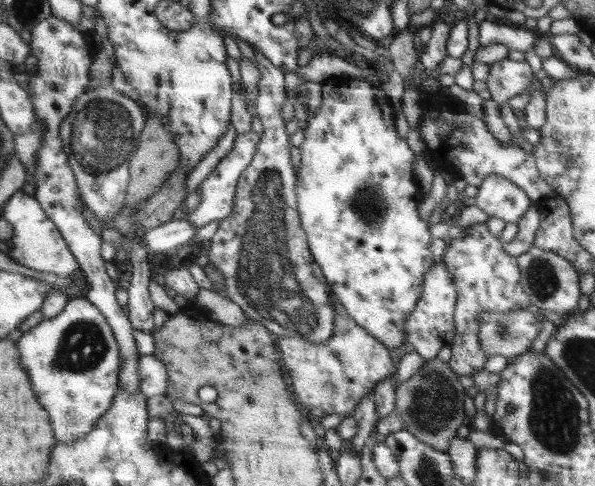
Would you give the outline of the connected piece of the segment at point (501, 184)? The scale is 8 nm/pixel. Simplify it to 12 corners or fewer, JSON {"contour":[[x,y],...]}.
{"contour":[[488,176],[471,202],[489,218],[517,224],[531,206],[519,186]]}

